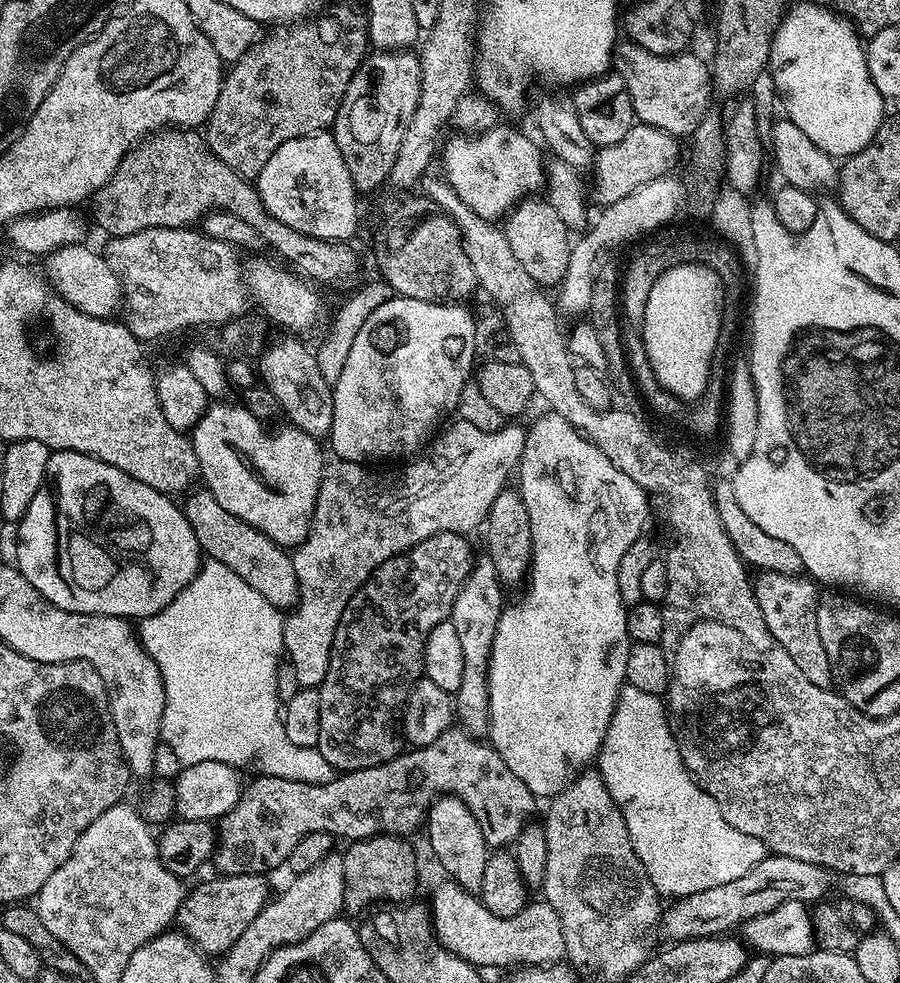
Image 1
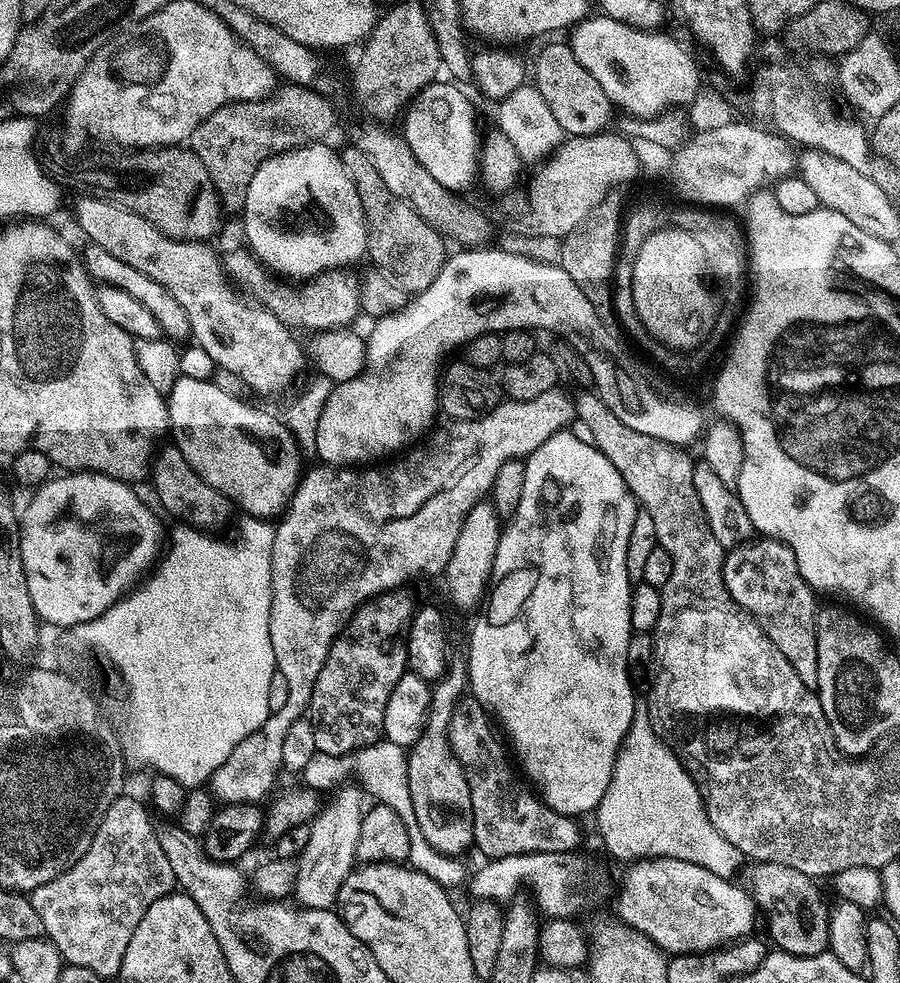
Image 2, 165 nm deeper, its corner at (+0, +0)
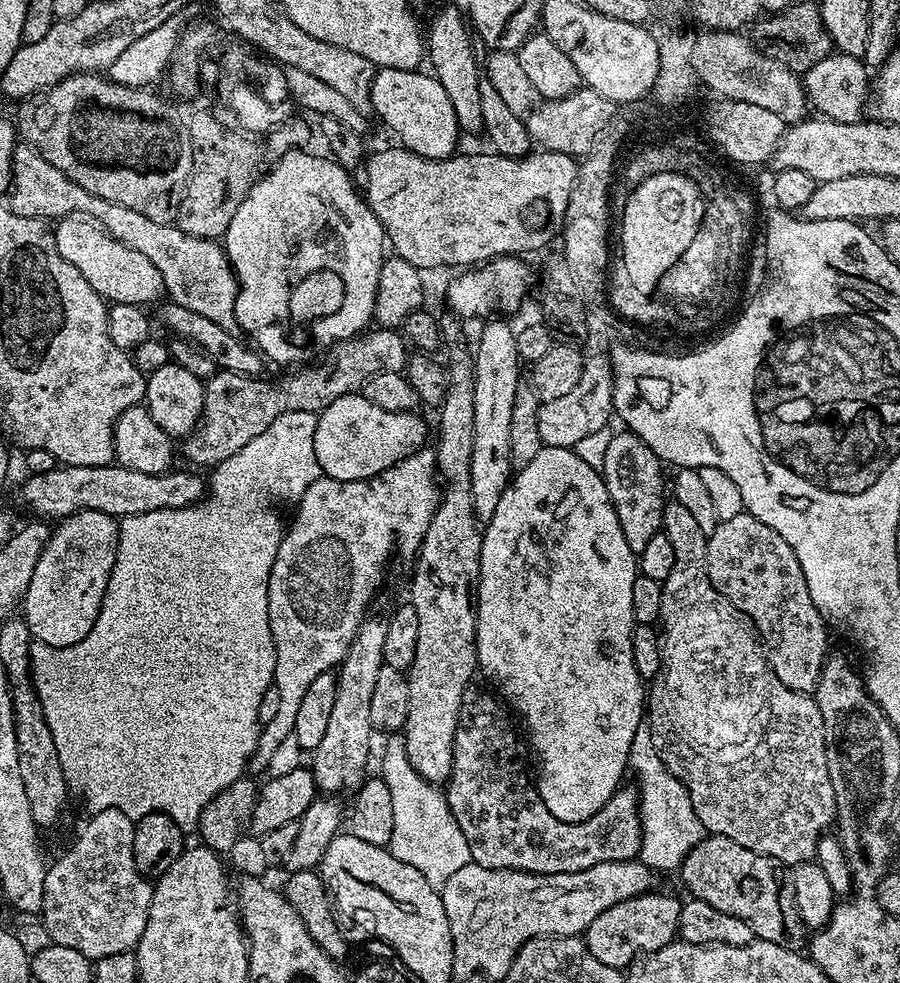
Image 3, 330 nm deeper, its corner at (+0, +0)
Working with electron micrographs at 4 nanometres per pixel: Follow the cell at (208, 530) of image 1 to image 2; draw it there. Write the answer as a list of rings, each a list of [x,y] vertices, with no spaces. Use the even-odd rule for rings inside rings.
[[[171,442],[165,444],[165,448],[161,447],[150,460],[150,481],[156,487],[161,506],[173,516],[173,521],[187,522],[202,530],[215,529],[215,524],[227,518],[230,501],[196,473],[194,466],[182,458],[182,450],[178,450]]]

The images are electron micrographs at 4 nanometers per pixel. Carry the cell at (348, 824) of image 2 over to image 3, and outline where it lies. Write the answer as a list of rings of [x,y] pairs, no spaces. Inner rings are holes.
[[[365,619],[361,624],[354,642],[348,647],[348,653],[344,655],[344,659],[339,665],[336,676],[334,710],[330,710],[330,722],[326,724],[326,734],[322,734],[322,742],[318,742],[318,746],[311,753],[310,771],[316,780],[317,789],[324,794],[340,794],[336,792],[344,792],[347,788],[355,790],[366,779],[364,767],[368,764],[368,747],[372,744],[372,736],[374,737],[374,729],[370,722],[370,698],[374,694],[374,682],[378,679],[378,670],[385,663],[382,646],[386,643],[385,621],[372,619]]]

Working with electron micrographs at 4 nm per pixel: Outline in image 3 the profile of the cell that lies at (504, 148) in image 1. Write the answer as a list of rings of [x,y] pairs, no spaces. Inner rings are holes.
[[[379,69],[372,78],[370,108],[384,119],[385,126],[400,139],[397,141],[414,154],[428,160],[447,160],[457,151],[456,136],[461,131],[454,118],[454,106],[450,106],[446,90],[427,71]]]

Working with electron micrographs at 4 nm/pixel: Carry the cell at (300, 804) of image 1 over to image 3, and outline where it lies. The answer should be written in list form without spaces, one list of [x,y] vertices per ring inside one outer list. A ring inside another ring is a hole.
[[[469,686],[462,694],[458,726],[454,734],[452,776],[446,782],[448,808],[454,814],[462,834],[466,834],[472,863],[487,868],[558,874],[586,870],[602,862],[637,859],[644,831],[640,825],[640,794],[635,787],[617,788],[616,793],[590,819],[583,820],[580,824],[556,820],[554,814],[546,810],[539,788],[520,761],[520,744],[516,741],[515,730],[512,729],[513,717],[509,709],[491,691],[488,692],[479,692],[476,686]]]

